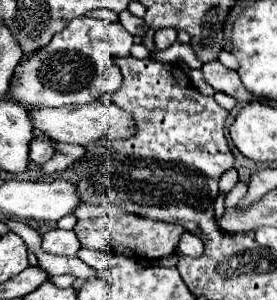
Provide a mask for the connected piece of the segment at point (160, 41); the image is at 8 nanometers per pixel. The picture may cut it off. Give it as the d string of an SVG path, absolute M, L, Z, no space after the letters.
M159 28L155 32L155 46L159 50L165 50L165 48L169 48L175 42L175 38L177 38L177 32L173 28Z

